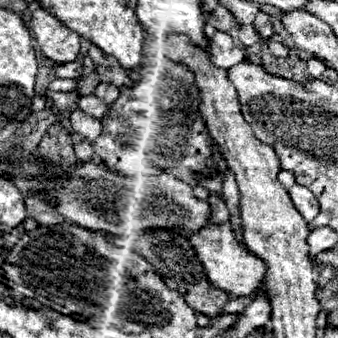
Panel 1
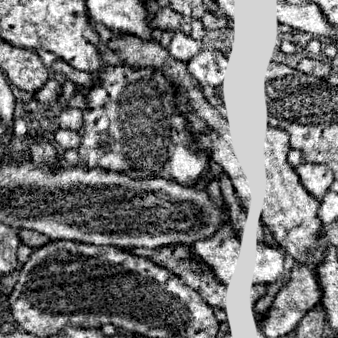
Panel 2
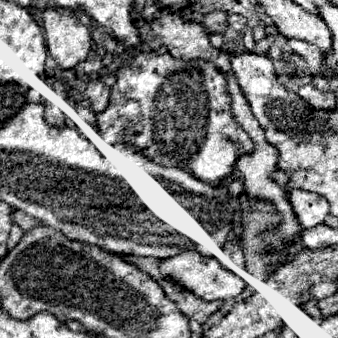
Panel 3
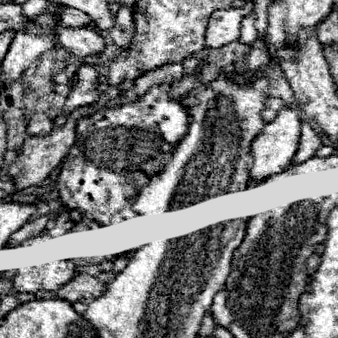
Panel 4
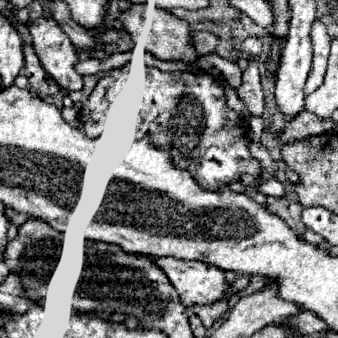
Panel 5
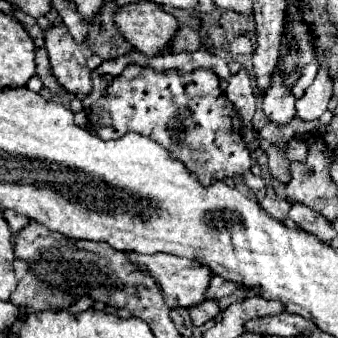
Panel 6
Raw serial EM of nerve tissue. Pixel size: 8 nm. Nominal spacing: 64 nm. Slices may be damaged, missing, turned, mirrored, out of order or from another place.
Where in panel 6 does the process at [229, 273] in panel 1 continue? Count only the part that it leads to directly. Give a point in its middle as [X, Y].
[184, 284]

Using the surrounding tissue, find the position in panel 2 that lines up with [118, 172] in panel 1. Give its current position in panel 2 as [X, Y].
[106, 179]

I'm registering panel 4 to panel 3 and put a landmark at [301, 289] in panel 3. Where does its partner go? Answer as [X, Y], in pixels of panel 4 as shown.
[304, 50]

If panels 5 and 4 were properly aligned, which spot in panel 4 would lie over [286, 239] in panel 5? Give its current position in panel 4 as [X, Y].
[242, 62]

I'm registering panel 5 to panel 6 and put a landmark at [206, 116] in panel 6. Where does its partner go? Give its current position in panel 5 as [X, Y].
[213, 119]

